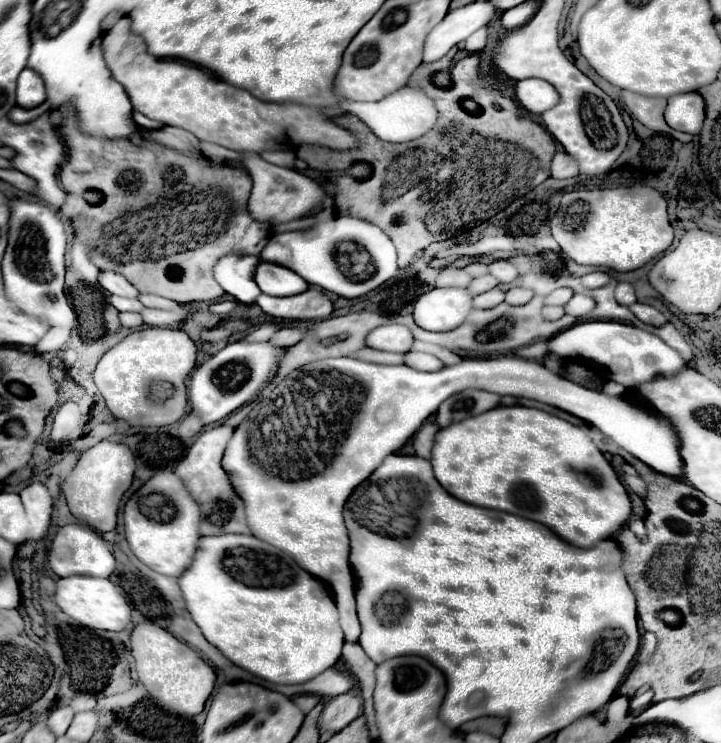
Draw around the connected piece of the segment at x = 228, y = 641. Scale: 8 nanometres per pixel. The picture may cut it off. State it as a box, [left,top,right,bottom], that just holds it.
[178,535,344,685]

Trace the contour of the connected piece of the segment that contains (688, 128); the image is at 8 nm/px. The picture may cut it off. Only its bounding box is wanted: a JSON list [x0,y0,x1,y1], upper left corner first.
[666,93,704,135]

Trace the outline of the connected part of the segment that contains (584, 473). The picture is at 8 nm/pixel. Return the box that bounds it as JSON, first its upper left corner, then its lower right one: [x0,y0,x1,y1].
[432,405,632,549]

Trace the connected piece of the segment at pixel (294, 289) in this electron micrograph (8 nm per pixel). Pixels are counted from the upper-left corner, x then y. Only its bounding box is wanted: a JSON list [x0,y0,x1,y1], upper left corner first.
[256,261,310,297]

